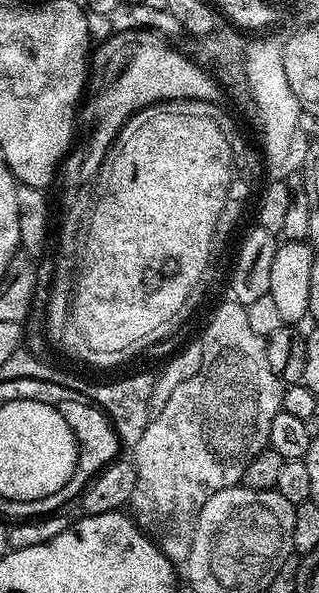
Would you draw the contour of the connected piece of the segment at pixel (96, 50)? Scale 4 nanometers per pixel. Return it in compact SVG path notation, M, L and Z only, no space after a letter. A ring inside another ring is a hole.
M139 29L114 33L109 38L101 40L93 48L92 58L88 64L88 86L84 92L84 102L80 107L80 143L82 148L71 150L66 156L60 173L66 177L67 184L76 181L92 181L102 168L104 157L113 147L116 137L124 129L124 125L136 113L145 107L168 101L204 101L211 105L223 102L224 92L222 86L209 75L199 63L195 63L185 50L173 47L173 42L167 41L163 36L149 30Z

